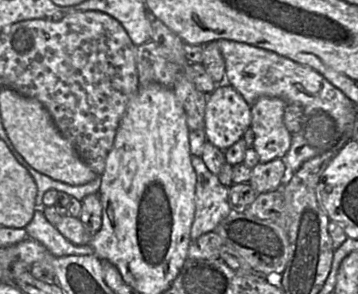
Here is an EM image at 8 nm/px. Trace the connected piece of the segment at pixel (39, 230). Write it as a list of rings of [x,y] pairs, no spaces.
[[[36,210],[32,220],[25,227],[27,236],[44,245],[56,257],[69,255],[93,255],[93,248],[87,245],[75,245],[66,239],[43,214],[43,210]]]

